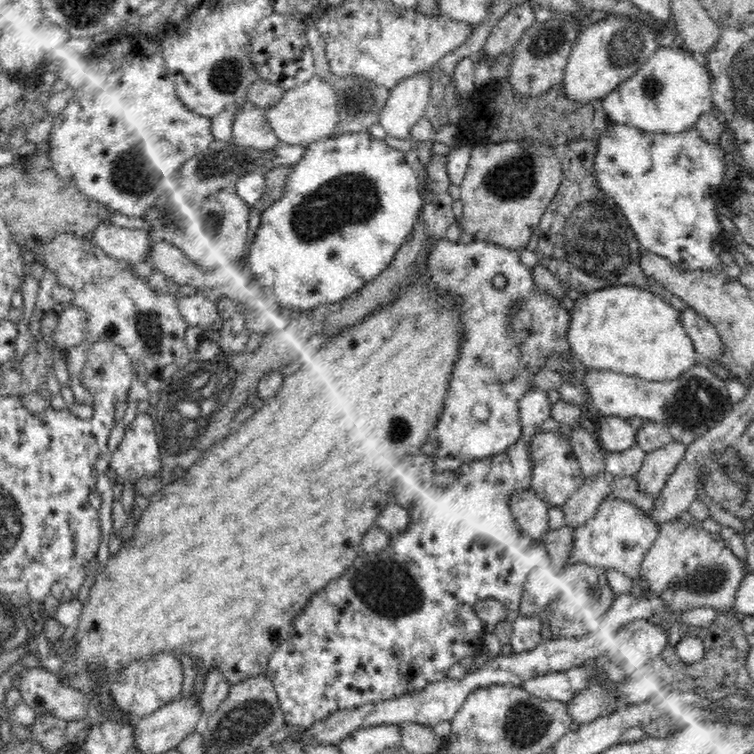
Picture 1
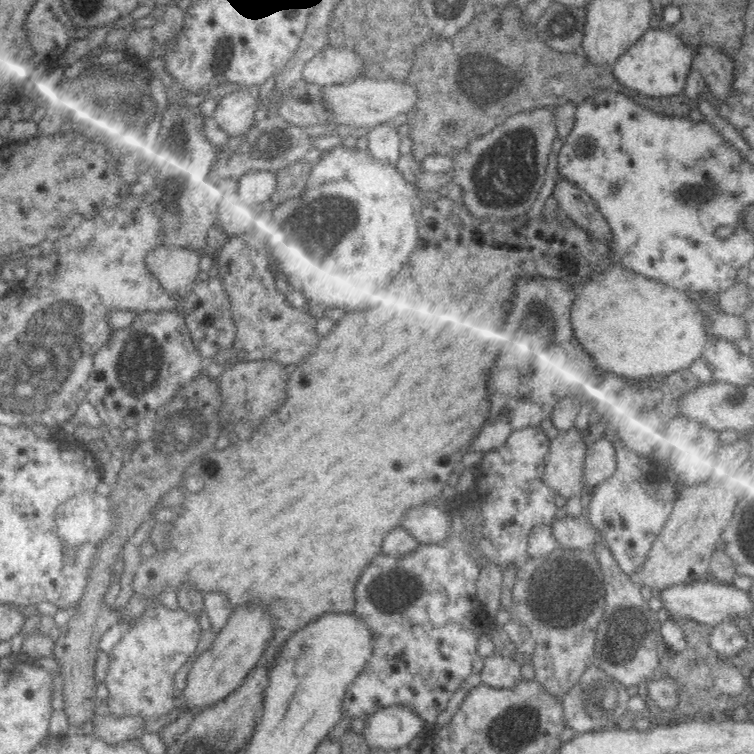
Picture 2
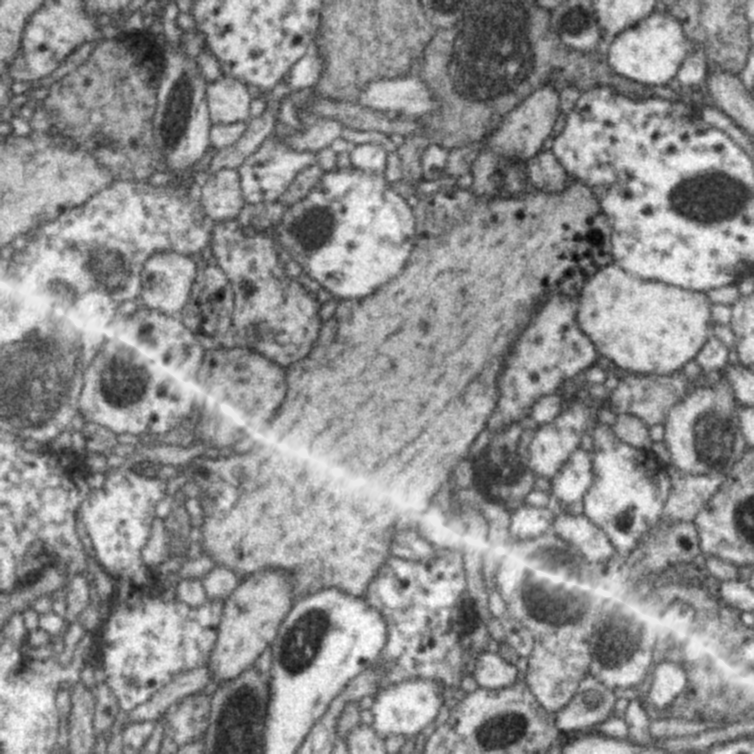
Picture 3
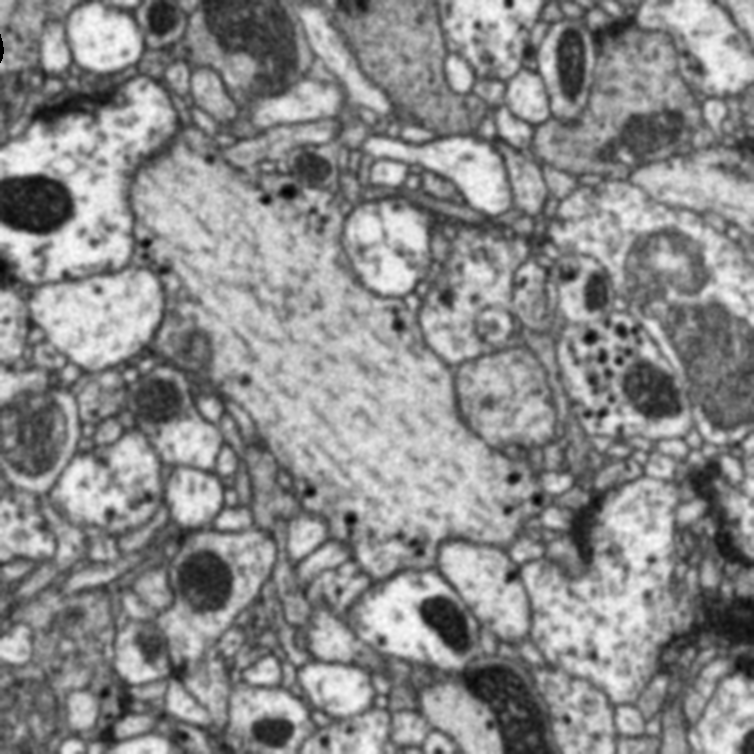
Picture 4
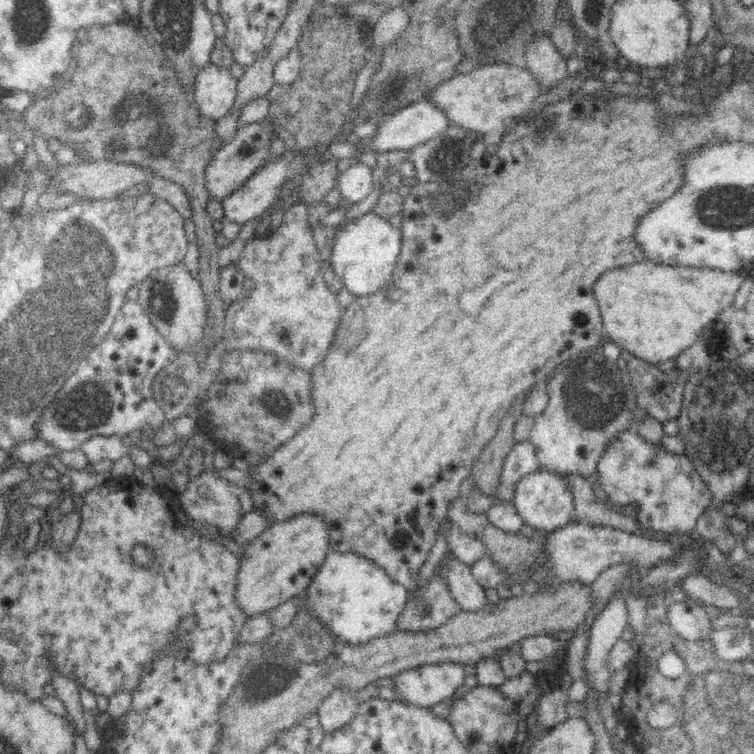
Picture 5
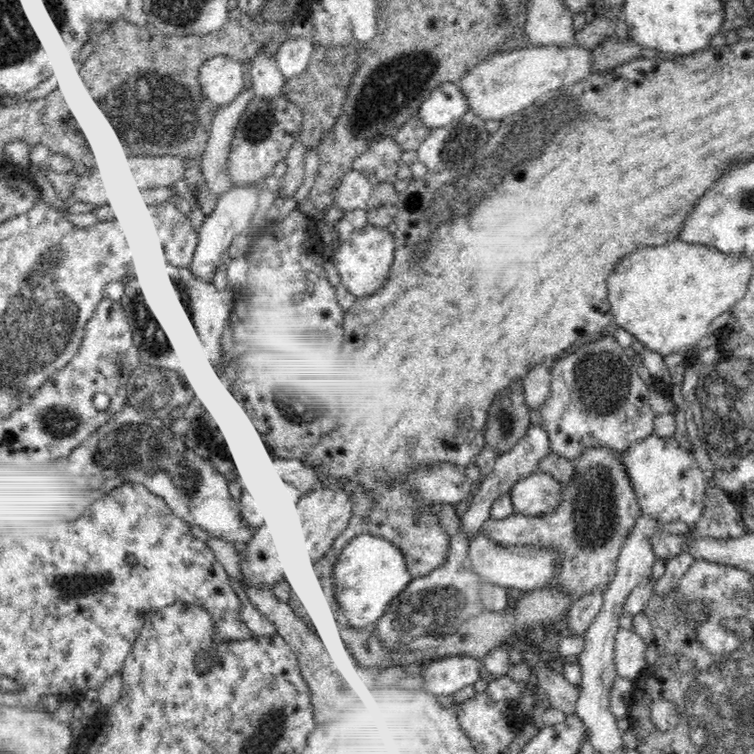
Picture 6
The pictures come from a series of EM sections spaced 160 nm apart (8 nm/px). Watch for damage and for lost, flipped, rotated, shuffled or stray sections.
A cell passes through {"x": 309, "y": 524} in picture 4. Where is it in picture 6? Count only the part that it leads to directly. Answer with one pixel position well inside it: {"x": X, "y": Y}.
{"x": 596, "y": 515}

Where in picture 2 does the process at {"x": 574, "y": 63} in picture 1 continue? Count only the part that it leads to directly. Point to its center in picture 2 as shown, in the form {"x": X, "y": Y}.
{"x": 616, "y": 18}

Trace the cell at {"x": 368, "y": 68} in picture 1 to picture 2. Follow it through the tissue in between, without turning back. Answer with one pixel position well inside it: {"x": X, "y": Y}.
{"x": 333, "y": 67}

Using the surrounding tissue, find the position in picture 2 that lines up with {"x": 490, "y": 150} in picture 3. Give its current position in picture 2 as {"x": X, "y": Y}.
{"x": 490, "y": 149}

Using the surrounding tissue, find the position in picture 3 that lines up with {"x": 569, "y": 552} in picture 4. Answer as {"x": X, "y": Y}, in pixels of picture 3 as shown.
{"x": 189, "y": 554}

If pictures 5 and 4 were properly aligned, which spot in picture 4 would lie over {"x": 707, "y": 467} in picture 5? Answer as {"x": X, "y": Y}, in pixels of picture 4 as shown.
{"x": 46, "y": 467}

